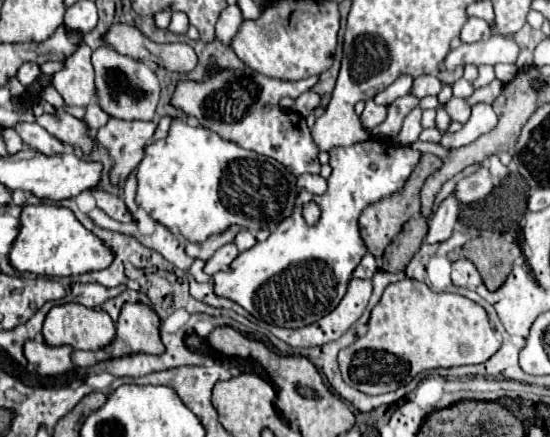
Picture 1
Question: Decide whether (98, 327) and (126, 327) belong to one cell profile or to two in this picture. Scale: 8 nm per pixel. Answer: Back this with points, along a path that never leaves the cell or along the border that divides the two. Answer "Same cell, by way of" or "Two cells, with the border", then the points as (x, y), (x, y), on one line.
Two cells, with the border (74, 350), (97, 351), (109, 346), (109, 344), (111, 344), (111, 342), (113, 342), (113, 340), (115, 339), (115, 322)

